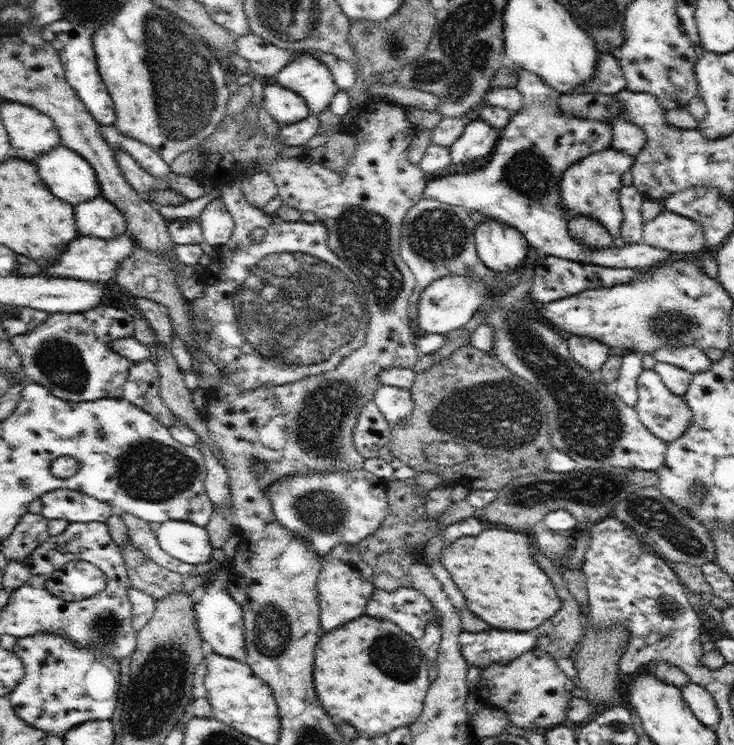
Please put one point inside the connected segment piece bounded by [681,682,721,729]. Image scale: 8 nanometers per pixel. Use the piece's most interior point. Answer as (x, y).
(701, 702)

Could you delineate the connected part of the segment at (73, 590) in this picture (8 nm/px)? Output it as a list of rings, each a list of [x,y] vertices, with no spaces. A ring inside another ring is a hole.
[[[74,559],[52,572],[50,579],[46,580],[46,590],[51,591],[53,596],[64,599],[66,602],[84,601],[98,595],[98,592],[102,592],[106,584],[106,575],[100,570],[100,567],[94,566],[86,560]]]

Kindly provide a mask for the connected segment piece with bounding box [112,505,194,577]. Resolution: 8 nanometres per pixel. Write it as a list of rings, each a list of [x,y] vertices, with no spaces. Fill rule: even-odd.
[[[112,505],[112,513],[121,516],[129,530],[129,538],[148,558],[157,562],[162,568],[178,572],[183,576],[191,576],[194,565],[182,562],[179,558],[169,555],[160,545],[157,539],[155,525],[124,512]]]

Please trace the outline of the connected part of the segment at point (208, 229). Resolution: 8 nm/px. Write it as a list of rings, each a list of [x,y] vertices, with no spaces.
[[[222,197],[210,201],[199,217],[206,243],[217,248],[230,240],[235,229],[235,222],[225,207]]]

